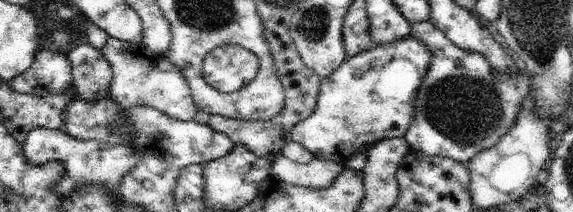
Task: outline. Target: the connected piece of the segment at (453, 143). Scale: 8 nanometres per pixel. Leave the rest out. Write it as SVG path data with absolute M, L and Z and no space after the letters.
M430 21L411 24L410 37L418 38L432 52L432 62L418 92L414 104L414 118L410 128L404 134L412 151L424 152L426 156L453 158L458 162L467 163L478 152L484 152L500 142L504 134L508 134L518 118L522 102L531 92L529 74L519 69L514 76L502 74L492 68L488 58L478 52L470 52L456 46L444 32L440 32Z

